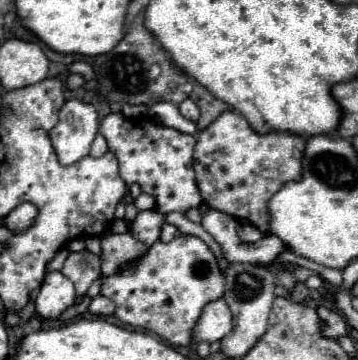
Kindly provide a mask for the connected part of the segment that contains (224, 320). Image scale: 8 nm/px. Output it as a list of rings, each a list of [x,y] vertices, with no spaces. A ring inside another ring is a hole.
[[[223,298],[213,300],[203,308],[203,312],[201,312],[201,316],[193,328],[191,342],[193,344],[197,344],[197,342],[209,342],[211,344],[215,340],[221,340],[223,336],[227,336],[231,332],[231,328],[233,328],[231,322],[233,322],[231,312],[229,312],[225,300]]]

